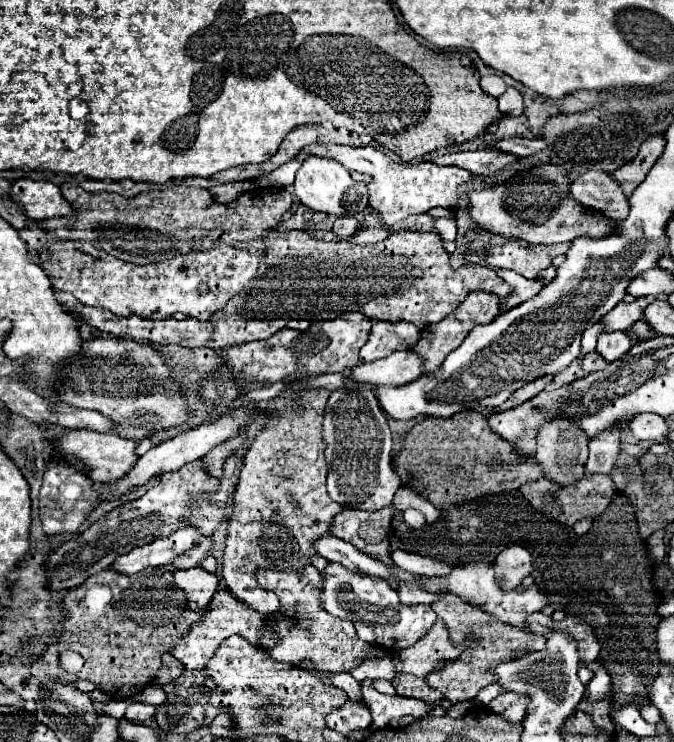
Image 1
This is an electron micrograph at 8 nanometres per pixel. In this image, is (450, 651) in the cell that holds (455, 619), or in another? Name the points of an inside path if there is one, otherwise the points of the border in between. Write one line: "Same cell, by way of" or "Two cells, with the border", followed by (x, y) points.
Two cells, with the border (438, 617), (446, 624), (454, 641), (464, 641), (468, 635), (475, 636), (477, 640), (477, 646), (464, 651), (455, 661), (443, 664)

